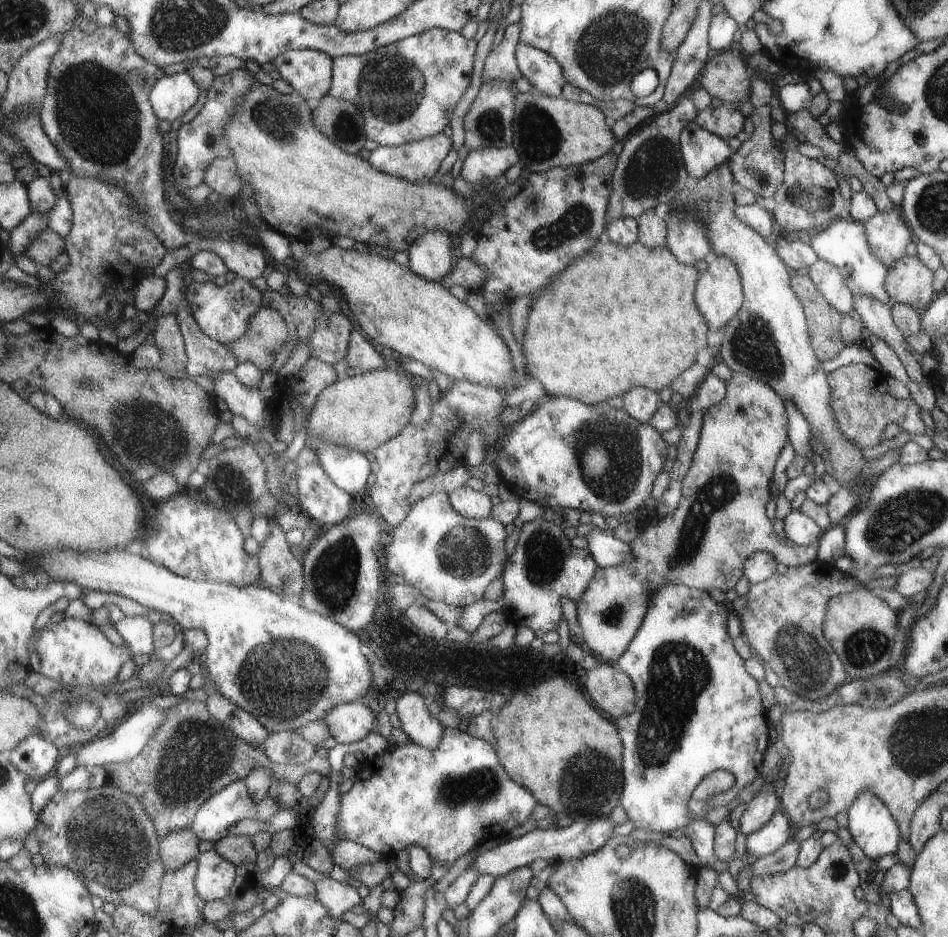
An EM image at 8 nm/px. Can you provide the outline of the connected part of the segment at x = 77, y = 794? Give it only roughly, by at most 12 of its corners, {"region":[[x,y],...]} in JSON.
{"region":[[59,792],[34,834],[46,866],[155,916],[167,871],[141,798]]}

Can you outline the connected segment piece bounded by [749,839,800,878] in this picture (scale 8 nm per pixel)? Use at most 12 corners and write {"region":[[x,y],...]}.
{"region":[[790,839],[749,865],[749,876],[785,872],[793,867],[800,843]]}

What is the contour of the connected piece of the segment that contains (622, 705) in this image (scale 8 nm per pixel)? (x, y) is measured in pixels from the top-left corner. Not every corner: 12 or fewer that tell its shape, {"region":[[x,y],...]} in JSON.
{"region":[[612,663],[585,669],[591,702],[613,718],[633,710],[631,679]]}

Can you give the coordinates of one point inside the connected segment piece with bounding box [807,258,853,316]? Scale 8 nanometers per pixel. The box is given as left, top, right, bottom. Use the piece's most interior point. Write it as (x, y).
(830, 284)

